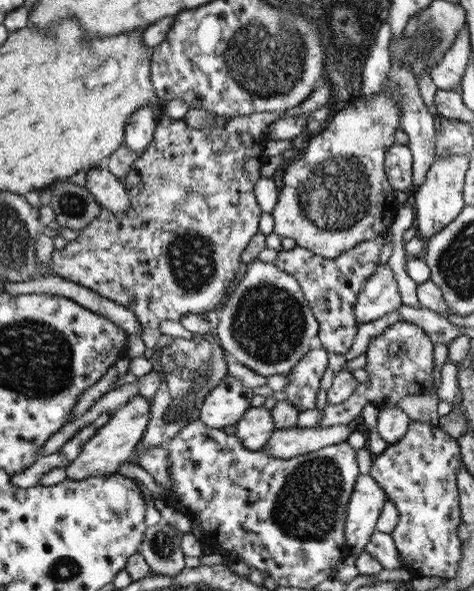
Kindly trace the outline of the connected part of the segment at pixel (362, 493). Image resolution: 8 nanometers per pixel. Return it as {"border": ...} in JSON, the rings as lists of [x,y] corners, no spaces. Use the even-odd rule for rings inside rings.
{"border":[[[360,475],[352,492],[347,523],[344,525],[351,555],[362,554],[365,544],[371,542],[385,501],[387,501],[387,494],[379,487],[377,481],[373,480],[372,476]]]}

